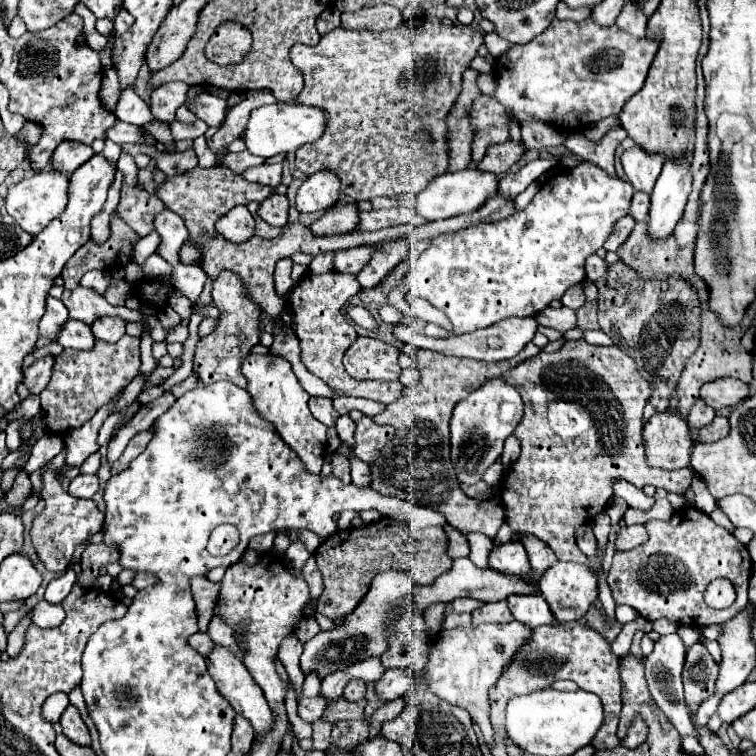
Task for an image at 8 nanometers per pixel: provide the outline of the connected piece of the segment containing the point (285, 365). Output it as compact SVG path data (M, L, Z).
M249 354L243 360L243 374L249 380L249 394L255 400L257 410L263 414L265 420L269 420L275 430L281 434L281 438L297 452L297 456L305 462L309 472L321 470L321 456L327 450L327 438L325 438L325 424L321 424L307 406L309 394L301 388L299 380L295 378L291 364L273 354Z

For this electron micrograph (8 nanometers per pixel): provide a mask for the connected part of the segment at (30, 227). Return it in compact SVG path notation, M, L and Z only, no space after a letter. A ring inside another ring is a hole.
M39 172L33 174L25 180L21 180L19 184L13 184L7 192L7 212L9 216L15 218L15 224L21 226L25 232L29 232L31 236L37 236L39 232L43 232L49 224L49 220L57 218L67 204L67 186L69 186L69 178L61 172Z

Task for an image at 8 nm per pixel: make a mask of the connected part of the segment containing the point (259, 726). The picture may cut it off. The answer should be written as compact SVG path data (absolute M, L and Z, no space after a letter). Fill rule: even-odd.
M217 646L213 650L213 656L209 656L209 664L207 664L207 670L217 686L217 690L223 694L223 698L233 706L235 712L239 712L241 716L245 716L253 728L255 728L255 734L261 734L261 732L267 732L271 722L273 722L273 714L271 714L271 708L267 706L267 700L261 692L261 688L257 686L257 682L251 678L251 674L247 672L247 668L243 666L243 662L231 654L229 650Z

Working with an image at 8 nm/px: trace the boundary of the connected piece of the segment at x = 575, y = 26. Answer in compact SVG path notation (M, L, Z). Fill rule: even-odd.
M553 20L541 36L523 46L513 46L507 54L497 58L495 78L499 82L495 96L479 96L471 108L471 124L477 128L477 140L473 142L473 164L479 164L485 156L489 144L499 144L509 140L509 124L523 124L529 120L543 120L559 128L587 128L587 124L599 122L607 116L619 116L625 102L641 90L651 60L657 52L657 40L645 36L633 40L625 32L611 28L597 28L593 20L571 22L571 20Z

